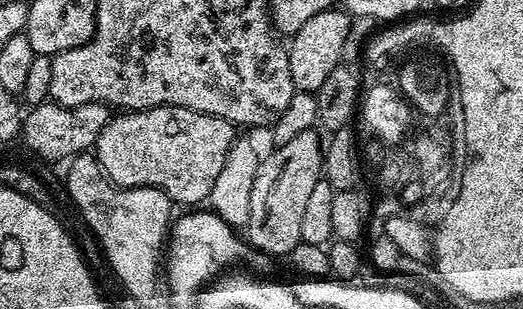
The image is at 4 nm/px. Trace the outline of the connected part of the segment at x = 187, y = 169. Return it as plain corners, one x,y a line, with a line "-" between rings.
171,105
140,110
125,110
114,115
103,126
95,145
95,155
106,176
119,188
158,188
169,195
170,200
197,206
210,195
219,172
227,161
228,151
235,141
235,125
230,120
215,118
211,114
196,112
190,108
172,108

